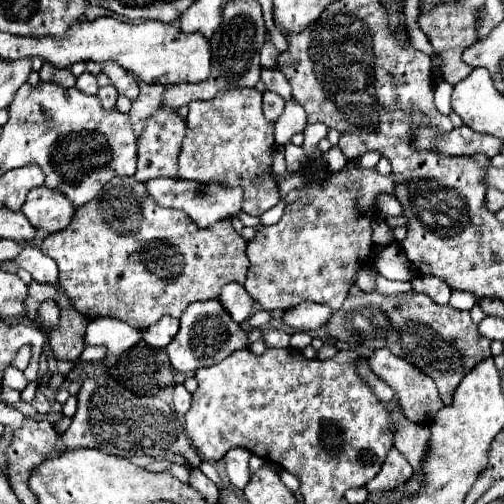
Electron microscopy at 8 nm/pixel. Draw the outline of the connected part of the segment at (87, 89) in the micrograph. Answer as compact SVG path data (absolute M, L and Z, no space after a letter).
M85 71L85 73L77 79L77 89L83 91L83 93L87 93L87 95L95 95L97 89L99 89L99 85L97 85L97 77L95 77L93 73Z

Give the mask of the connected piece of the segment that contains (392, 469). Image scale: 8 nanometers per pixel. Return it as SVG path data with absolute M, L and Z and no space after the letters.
M392 448L385 457L381 471L365 487L371 495L389 493L395 487L399 487L401 483L405 483L409 479L409 475L413 475L413 467L396 448Z

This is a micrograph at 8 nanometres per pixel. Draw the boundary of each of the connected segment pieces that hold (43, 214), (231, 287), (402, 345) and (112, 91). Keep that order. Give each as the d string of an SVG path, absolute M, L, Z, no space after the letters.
M35 187L29 191L21 211L33 227L55 233L71 223L75 207L59 191L49 187Z
M227 283L221 289L219 303L225 307L225 311L233 317L235 323L243 323L253 313L251 311L253 309L253 299L245 291L245 287L239 285L239 283Z
M357 285L351 287L353 307L347 303L333 313L327 323L329 337L345 341L349 345L361 345L367 349L387 347L393 355L399 355L431 375L437 383L439 395L445 405L451 405L453 391L459 381L483 359L491 357L491 341L479 335L477 325L471 321L469 311L459 311L449 305L437 305L423 293L397 293L381 295L377 291L365 293Z
M107 85L107 87L101 87L101 89L99 89L97 97L101 99L101 107L103 107L105 111L111 111L111 109L115 109L115 103L117 103L119 93L117 93L117 89L115 89L113 85Z

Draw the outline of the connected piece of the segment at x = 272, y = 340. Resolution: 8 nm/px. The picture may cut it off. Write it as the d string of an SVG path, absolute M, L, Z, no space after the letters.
M269 329L265 331L263 335L263 341L267 347L287 347L289 345L289 339L285 339L285 343L281 343L279 337L289 337L285 331L277 331L277 329Z

